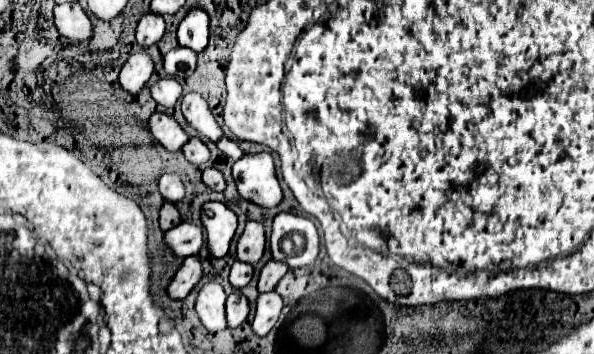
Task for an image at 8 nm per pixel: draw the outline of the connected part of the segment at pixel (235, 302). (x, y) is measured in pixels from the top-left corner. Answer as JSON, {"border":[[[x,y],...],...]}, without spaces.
{"border":[[[233,292],[227,298],[227,324],[229,328],[237,328],[239,324],[243,324],[247,320],[249,314],[249,302],[243,294]]]}

